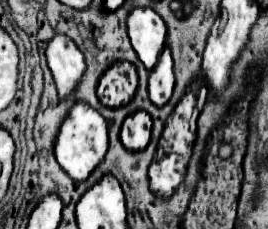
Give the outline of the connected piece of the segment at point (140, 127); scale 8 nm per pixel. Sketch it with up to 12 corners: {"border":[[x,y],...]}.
{"border":[[146,112],[130,114],[120,132],[126,150],[142,152],[152,134]]}

